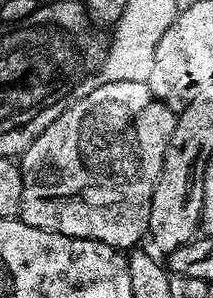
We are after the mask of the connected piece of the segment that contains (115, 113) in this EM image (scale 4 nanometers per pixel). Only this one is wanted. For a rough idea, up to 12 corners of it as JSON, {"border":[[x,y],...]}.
{"border":[[103,83],[20,155],[21,221],[125,252],[177,114]]}

